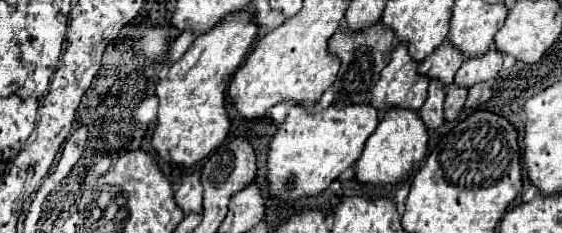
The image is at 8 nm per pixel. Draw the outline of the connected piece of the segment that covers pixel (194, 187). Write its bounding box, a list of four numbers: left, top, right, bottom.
[175,173,203,215]

